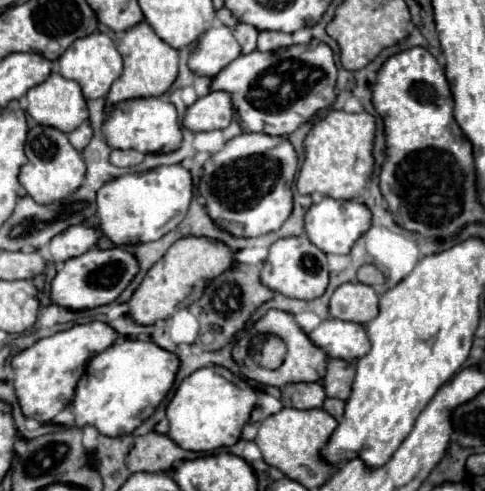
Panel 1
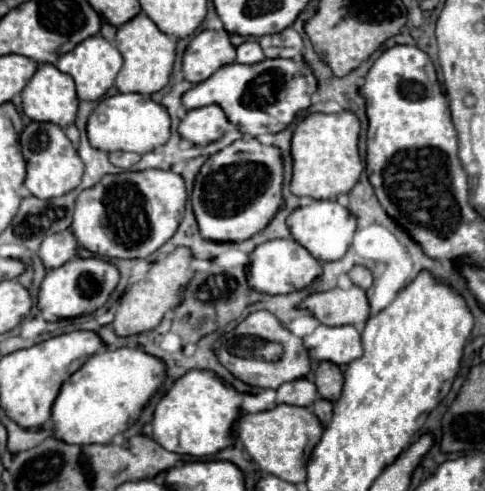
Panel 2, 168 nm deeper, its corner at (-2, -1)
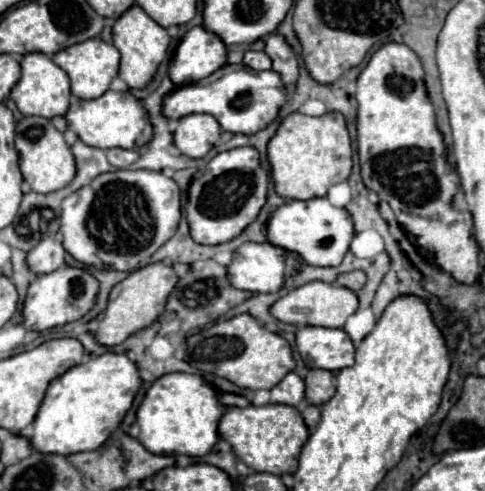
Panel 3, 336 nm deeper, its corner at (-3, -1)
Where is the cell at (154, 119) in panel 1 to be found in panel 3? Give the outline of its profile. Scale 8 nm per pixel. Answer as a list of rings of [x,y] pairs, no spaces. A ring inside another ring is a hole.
[[[106,91],[102,97],[92,99],[92,101],[72,99],[72,105],[66,113],[66,121],[68,121],[68,127],[86,145],[98,147],[98,149],[104,149],[104,151],[114,149],[114,147],[138,149],[138,147],[148,145],[154,137],[154,127],[148,121],[146,107],[130,91],[124,91],[124,93]]]

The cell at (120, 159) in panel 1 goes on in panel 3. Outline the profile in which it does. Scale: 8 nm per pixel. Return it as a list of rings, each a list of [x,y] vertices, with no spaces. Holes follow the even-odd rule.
[[[108,149],[106,155],[116,169],[128,169],[140,157],[138,151],[126,151],[126,149]]]

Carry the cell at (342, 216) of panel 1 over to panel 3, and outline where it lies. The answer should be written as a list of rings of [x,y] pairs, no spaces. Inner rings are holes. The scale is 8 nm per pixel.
[[[326,197],[308,199],[308,201],[290,201],[288,205],[278,207],[266,229],[268,241],[276,247],[296,251],[304,263],[316,267],[336,267],[342,263],[350,241],[354,237],[352,217],[346,209],[332,207]]]

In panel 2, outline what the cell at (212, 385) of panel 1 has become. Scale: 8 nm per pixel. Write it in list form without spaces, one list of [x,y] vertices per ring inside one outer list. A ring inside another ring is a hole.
[[[189,371],[161,397],[153,411],[153,441],[171,453],[205,457],[233,445],[233,421],[239,417],[241,395],[211,371]]]

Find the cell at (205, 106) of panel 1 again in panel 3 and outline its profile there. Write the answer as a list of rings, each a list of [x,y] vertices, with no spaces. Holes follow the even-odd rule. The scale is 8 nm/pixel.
[[[194,113],[180,119],[174,131],[174,145],[182,155],[202,159],[210,147],[218,141],[220,123],[208,113]]]

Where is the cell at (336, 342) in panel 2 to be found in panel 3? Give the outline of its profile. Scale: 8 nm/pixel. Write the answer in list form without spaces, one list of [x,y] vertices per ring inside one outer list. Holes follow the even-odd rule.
[[[300,327],[296,333],[296,347],[306,361],[310,369],[328,369],[328,371],[340,371],[348,365],[354,365],[354,353],[356,347],[350,339],[350,335],[344,329],[324,329],[324,327]]]

